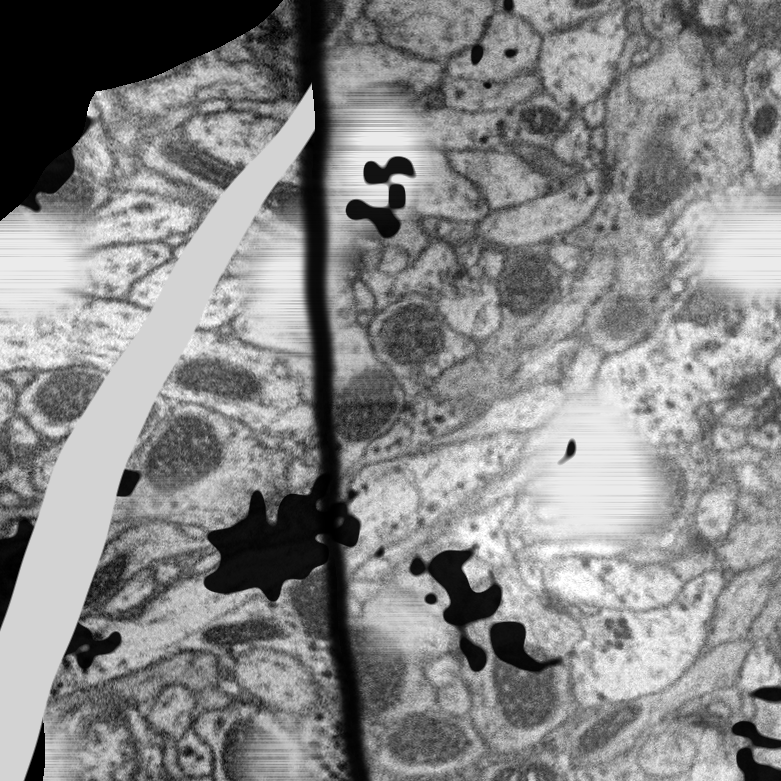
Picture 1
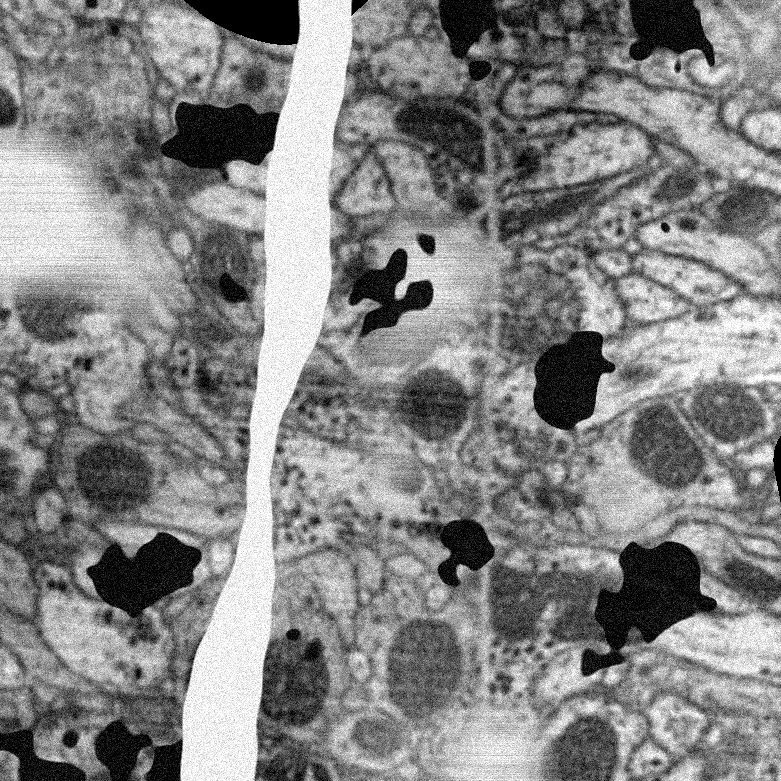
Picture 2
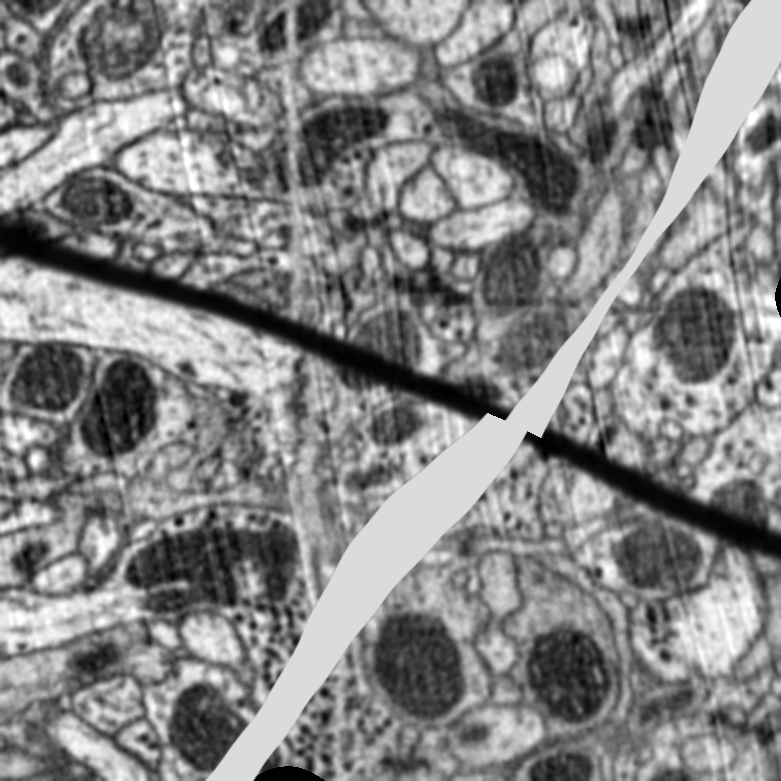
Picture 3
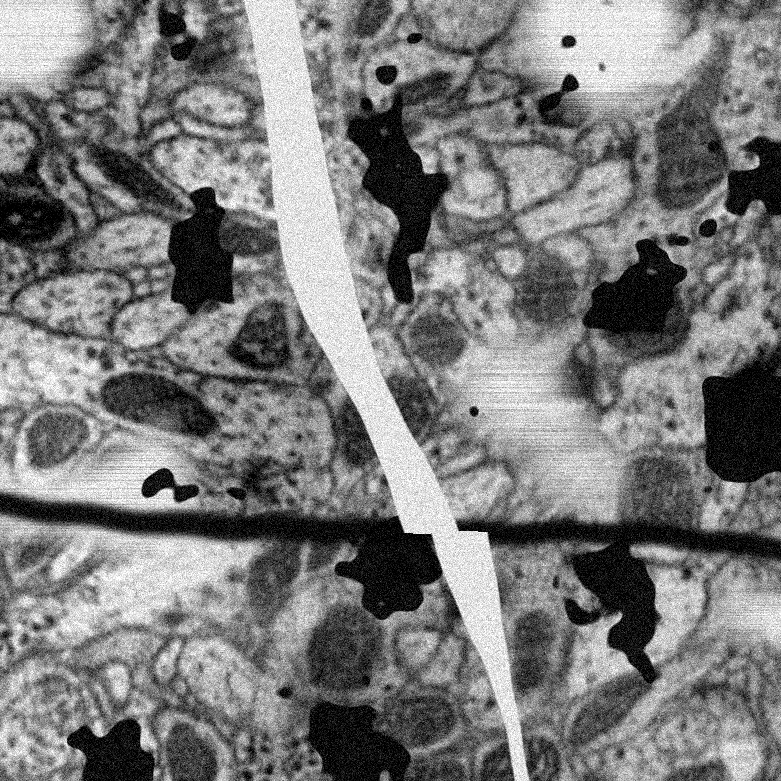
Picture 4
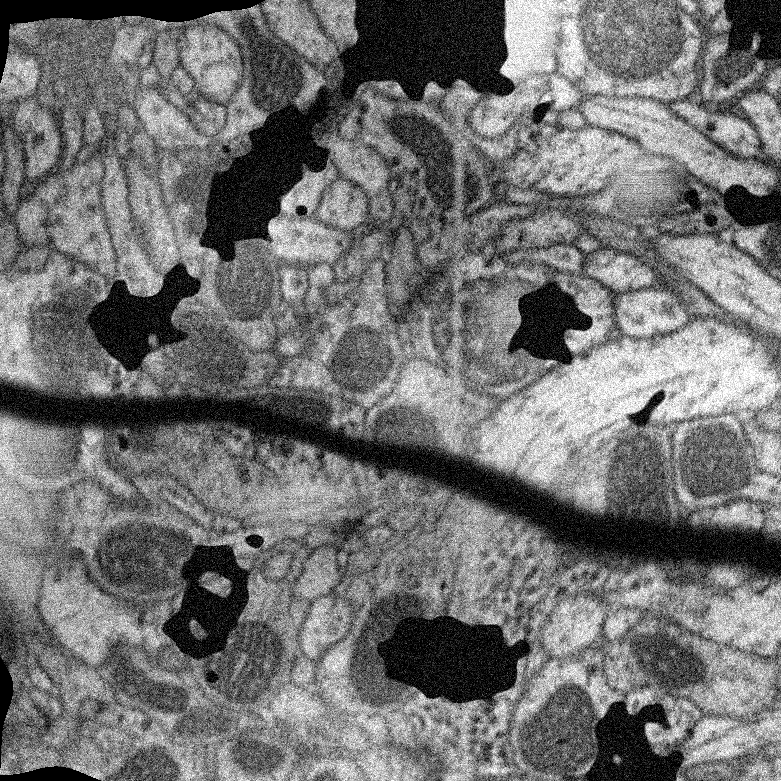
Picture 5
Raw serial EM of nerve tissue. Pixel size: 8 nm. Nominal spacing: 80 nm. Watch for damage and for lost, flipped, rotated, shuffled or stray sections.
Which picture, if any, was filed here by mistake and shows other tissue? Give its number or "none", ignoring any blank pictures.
none

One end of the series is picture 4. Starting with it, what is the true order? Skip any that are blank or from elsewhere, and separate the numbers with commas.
4, 1, 2, 3, 5

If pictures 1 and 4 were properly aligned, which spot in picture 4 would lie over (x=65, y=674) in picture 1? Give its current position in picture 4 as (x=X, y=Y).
(x=1, y=654)

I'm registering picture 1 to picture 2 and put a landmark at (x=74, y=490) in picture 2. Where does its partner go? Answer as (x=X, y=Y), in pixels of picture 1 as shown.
(x=687, y=505)

